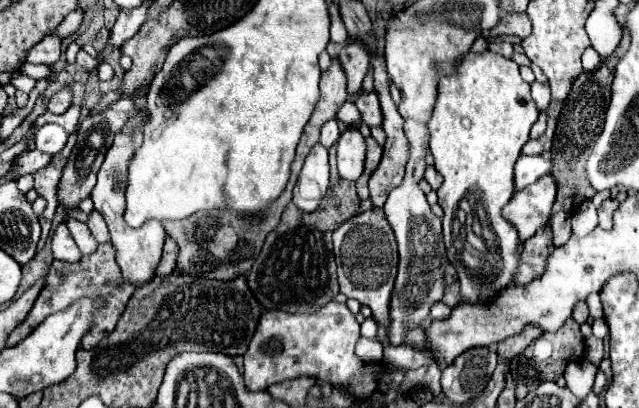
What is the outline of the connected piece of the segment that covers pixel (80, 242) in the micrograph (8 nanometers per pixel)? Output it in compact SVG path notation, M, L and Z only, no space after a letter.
M70 217L70 219L66 221L66 225L68 225L68 229L70 229L70 233L72 233L74 241L76 241L76 245L80 247L80 251L82 251L84 255L90 255L92 251L96 251L98 241L92 237L92 233L90 233L90 229L88 229L86 223L80 223L80 221L76 221L76 219Z

